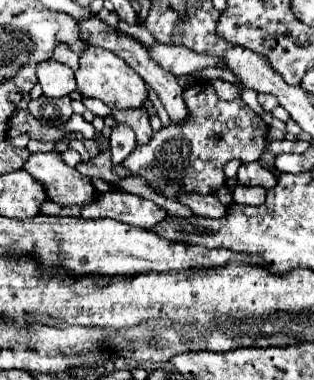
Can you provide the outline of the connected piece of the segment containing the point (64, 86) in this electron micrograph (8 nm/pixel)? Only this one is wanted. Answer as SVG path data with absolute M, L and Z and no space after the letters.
M47 60L37 66L37 78L43 86L43 94L49 98L61 98L75 90L75 76L69 66Z

